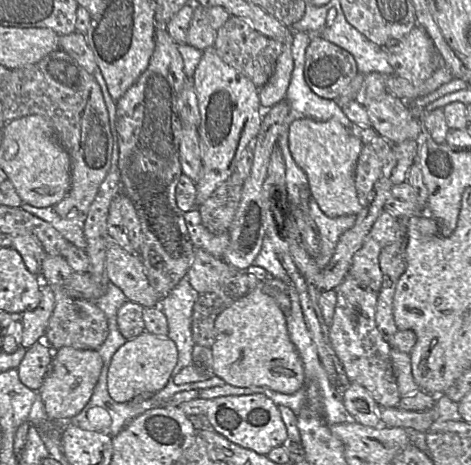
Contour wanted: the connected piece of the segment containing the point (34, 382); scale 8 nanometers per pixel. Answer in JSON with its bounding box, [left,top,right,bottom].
[17,341,54,391]

